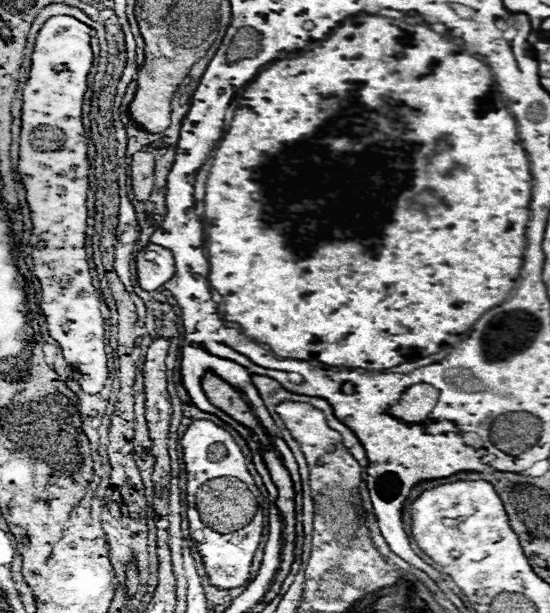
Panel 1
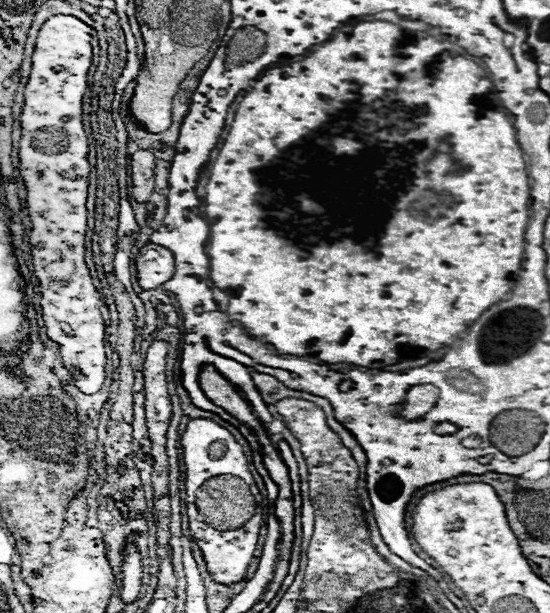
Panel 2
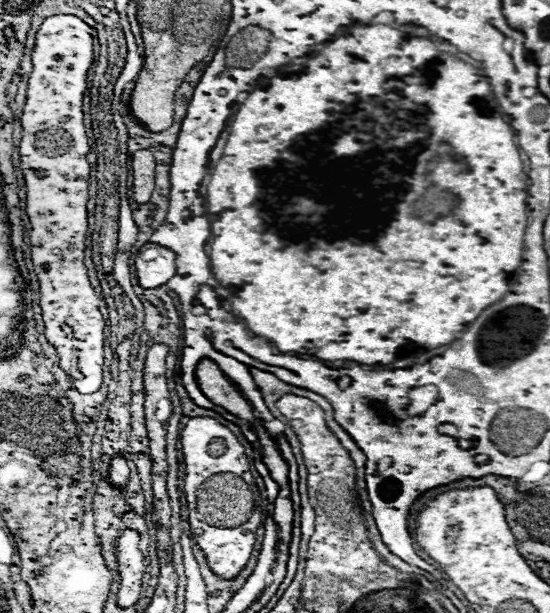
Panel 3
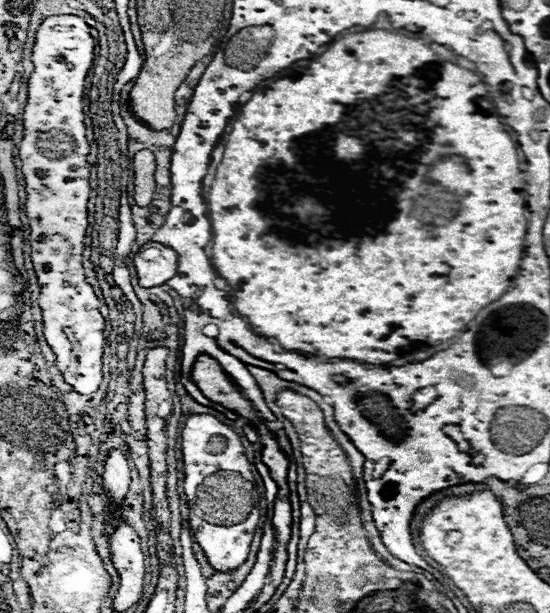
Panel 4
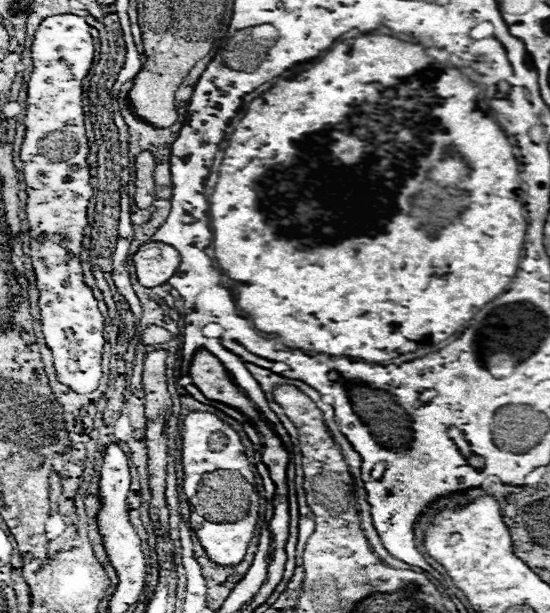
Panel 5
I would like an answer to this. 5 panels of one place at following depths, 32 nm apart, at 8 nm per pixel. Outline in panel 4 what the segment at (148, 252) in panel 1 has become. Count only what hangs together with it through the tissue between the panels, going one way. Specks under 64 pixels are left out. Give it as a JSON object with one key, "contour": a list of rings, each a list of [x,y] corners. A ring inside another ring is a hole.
{"contour":[[[146,242],[136,254],[134,254],[134,266],[138,272],[138,280],[142,288],[154,288],[162,286],[176,274],[178,256],[172,248]]]}

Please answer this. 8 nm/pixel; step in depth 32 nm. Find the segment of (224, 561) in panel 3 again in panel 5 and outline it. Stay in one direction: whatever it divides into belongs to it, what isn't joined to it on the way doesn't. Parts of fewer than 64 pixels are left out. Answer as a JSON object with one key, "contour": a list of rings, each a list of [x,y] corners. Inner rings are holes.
{"contour":[[[252,508],[248,518],[240,520],[240,524],[212,524],[212,520],[204,520],[202,516],[196,516],[196,512],[190,514],[190,528],[208,558],[220,566],[236,566],[244,560],[256,524],[258,508]]]}

